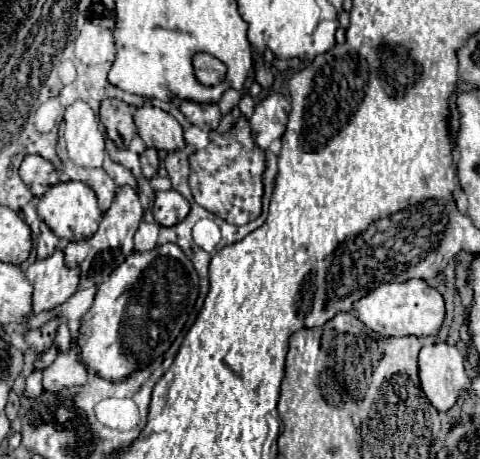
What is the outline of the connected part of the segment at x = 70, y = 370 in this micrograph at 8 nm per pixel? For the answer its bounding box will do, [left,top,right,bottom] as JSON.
[43,347,89,393]

